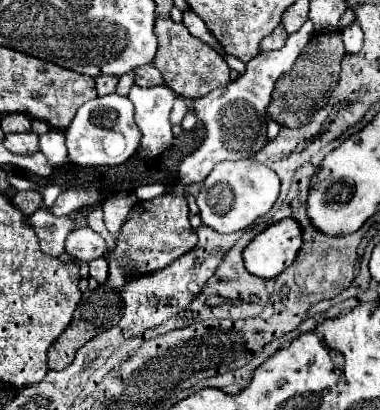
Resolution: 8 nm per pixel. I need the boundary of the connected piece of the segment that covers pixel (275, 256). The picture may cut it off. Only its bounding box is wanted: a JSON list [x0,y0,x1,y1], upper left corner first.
[244,217,302,279]

